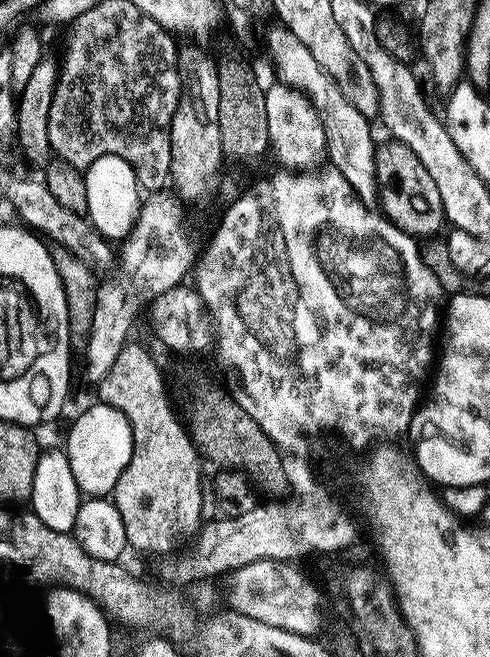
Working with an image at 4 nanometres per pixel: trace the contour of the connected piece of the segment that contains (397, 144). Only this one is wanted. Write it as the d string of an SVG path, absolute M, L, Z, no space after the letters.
M396 138L389 144L380 144L377 147L376 191L383 215L401 233L411 238L432 238L439 233L436 231L440 227L445 227L446 217L442 198L438 194L438 186L434 186L434 178L430 178L430 170L426 170L418 154L414 154L414 150L410 150L410 146L404 143L403 139Z

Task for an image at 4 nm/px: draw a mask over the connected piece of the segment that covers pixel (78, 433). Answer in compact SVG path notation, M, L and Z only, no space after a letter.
M103 402L86 409L72 424L64 451L68 455L75 484L83 495L104 498L111 495L122 470L133 454L133 432L120 411Z

